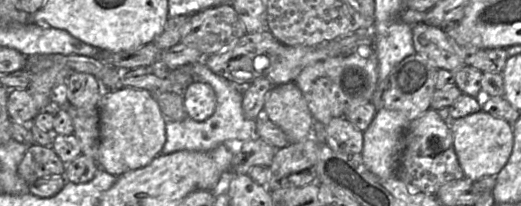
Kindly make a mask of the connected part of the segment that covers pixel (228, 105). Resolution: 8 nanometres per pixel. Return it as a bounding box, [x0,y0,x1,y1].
[161,61,256,154]

